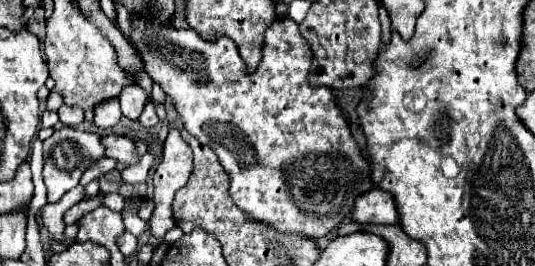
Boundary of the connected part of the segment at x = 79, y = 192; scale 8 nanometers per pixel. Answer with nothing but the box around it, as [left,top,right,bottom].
[41,185,86,223]

